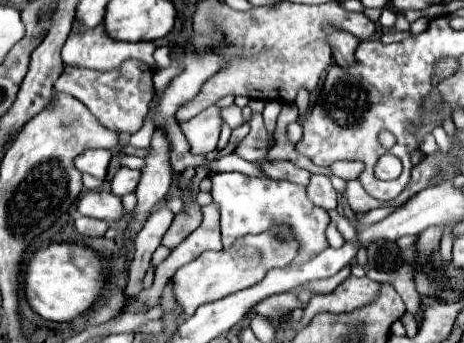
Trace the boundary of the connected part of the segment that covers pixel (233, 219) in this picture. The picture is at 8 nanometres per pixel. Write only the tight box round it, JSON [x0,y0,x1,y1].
[211,172,329,261]

